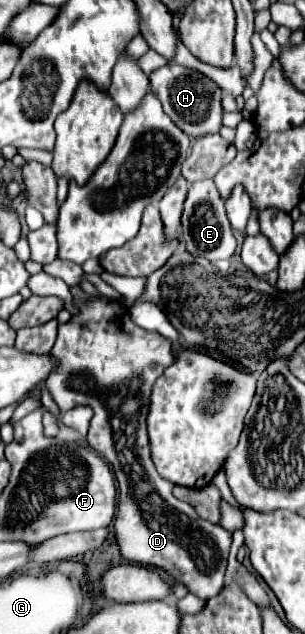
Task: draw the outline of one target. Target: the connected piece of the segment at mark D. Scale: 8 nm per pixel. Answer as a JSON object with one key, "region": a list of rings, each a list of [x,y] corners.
{"region":[[[80,285],[72,287],[72,297],[80,313],[74,315],[68,323],[62,323],[58,327],[58,339],[50,351],[54,353],[54,357],[58,357],[58,369],[50,373],[50,377],[46,379],[46,387],[50,389],[60,411],[68,411],[78,405],[90,405],[94,409],[94,417],[88,429],[88,443],[106,461],[110,461],[110,467],[116,477],[118,515],[114,519],[114,531],[116,531],[116,541],[120,545],[120,553],[126,561],[138,561],[140,565],[152,565],[168,571],[178,581],[188,585],[190,593],[194,593],[202,601],[208,601],[216,597],[224,587],[226,529],[200,519],[192,505],[172,495],[174,485],[164,477],[160,477],[152,463],[148,429],[146,429],[146,417],[150,411],[150,393],[154,381],[174,361],[172,341],[158,333],[150,333],[138,327],[132,321],[130,311],[126,311],[118,301],[112,301],[102,295],[100,297],[88,295],[80,289]]]}

